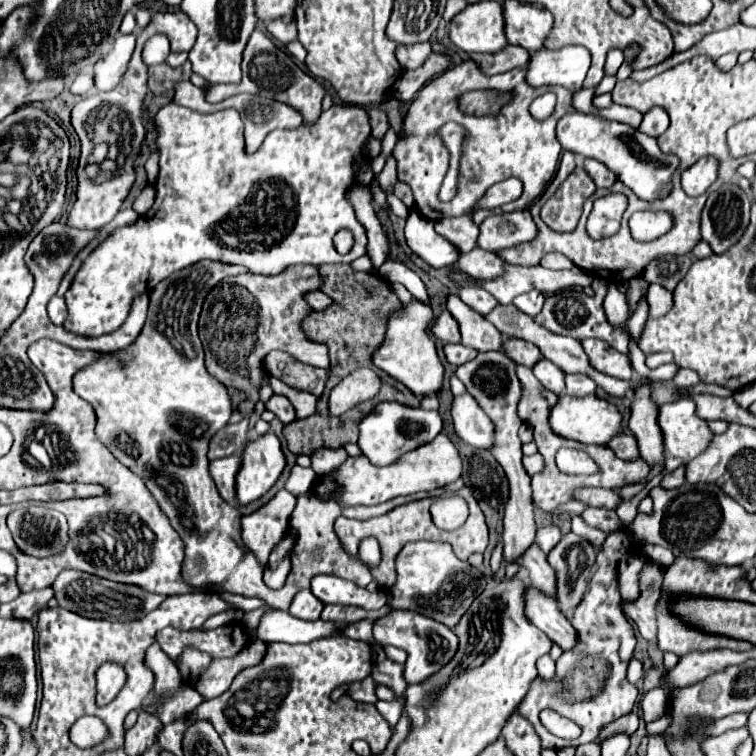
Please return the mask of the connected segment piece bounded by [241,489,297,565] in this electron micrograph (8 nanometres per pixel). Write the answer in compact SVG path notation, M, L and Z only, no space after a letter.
M281 489L263 507L241 517L241 541L261 565L269 561L269 555L281 543L295 503L297 499L289 491Z

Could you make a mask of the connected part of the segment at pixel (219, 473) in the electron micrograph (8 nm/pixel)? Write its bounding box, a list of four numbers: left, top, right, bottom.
[209,455,241,503]

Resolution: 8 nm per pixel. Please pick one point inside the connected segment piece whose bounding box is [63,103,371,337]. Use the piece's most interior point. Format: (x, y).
(283, 204)

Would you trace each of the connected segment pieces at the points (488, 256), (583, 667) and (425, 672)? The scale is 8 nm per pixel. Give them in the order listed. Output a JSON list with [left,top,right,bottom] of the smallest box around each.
[[457,247,503,279],[517,531,639,751],[373,609,457,683]]

